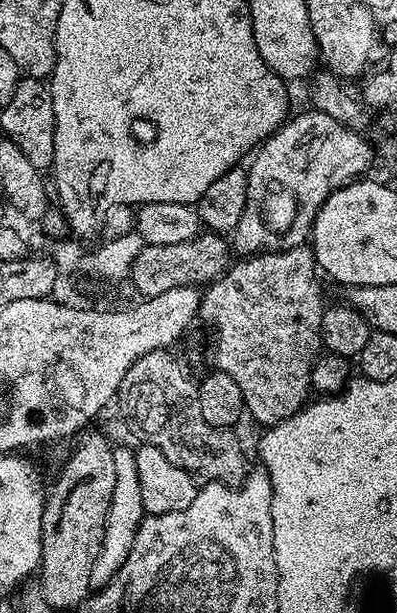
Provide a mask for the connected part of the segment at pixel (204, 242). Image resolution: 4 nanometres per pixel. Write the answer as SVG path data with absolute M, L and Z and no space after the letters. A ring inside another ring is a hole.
M203 231L200 232L198 237L194 237L183 243L169 243L169 247L144 245L137 257L133 259L129 281L135 284L136 291L140 293L138 296L143 299L156 297L165 291L173 291L177 287L185 287L186 285L194 285L196 287L206 286L228 268L227 249L229 253L229 245L228 242L226 245L223 241L226 240L220 234Z

